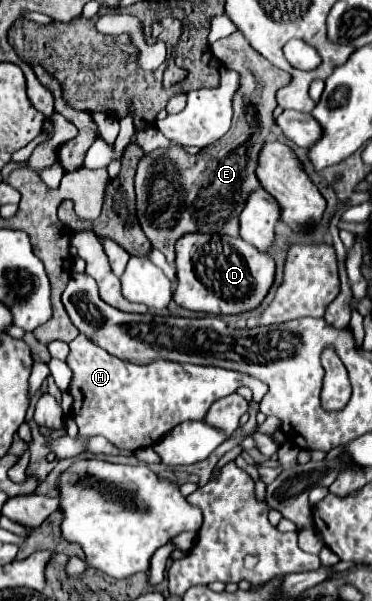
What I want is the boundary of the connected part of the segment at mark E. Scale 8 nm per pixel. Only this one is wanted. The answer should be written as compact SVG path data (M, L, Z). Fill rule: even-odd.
M235 30L231 36L211 44L211 52L229 70L241 72L239 90L233 96L233 126L231 130L199 154L187 154L183 146L171 144L165 152L153 150L139 162L135 176L137 218L153 244L161 250L171 266L175 266L175 242L187 232L209 232L239 236L239 214L247 196L261 184L255 176L257 156L267 140L277 106L275 92L289 84L289 74L267 62L257 50L249 52L251 44Z

